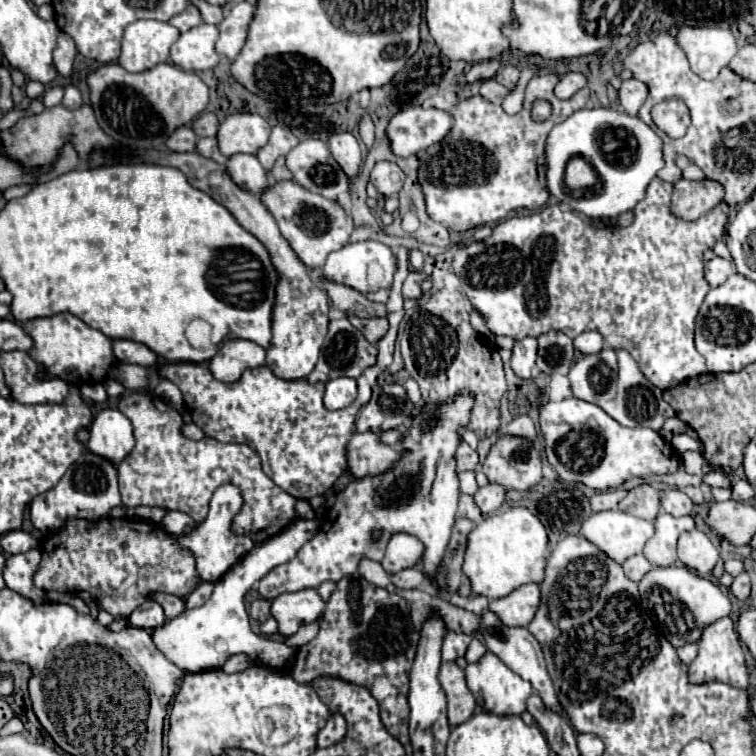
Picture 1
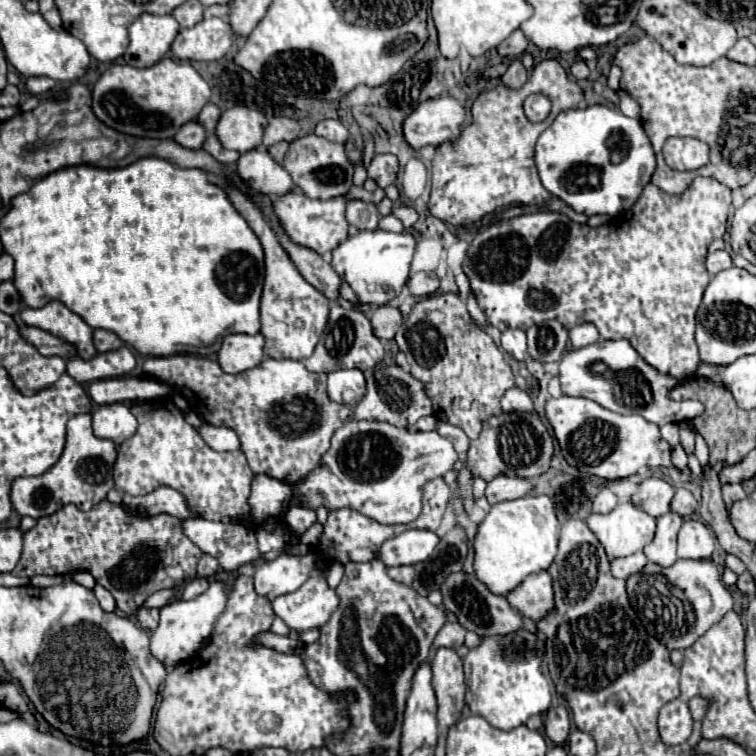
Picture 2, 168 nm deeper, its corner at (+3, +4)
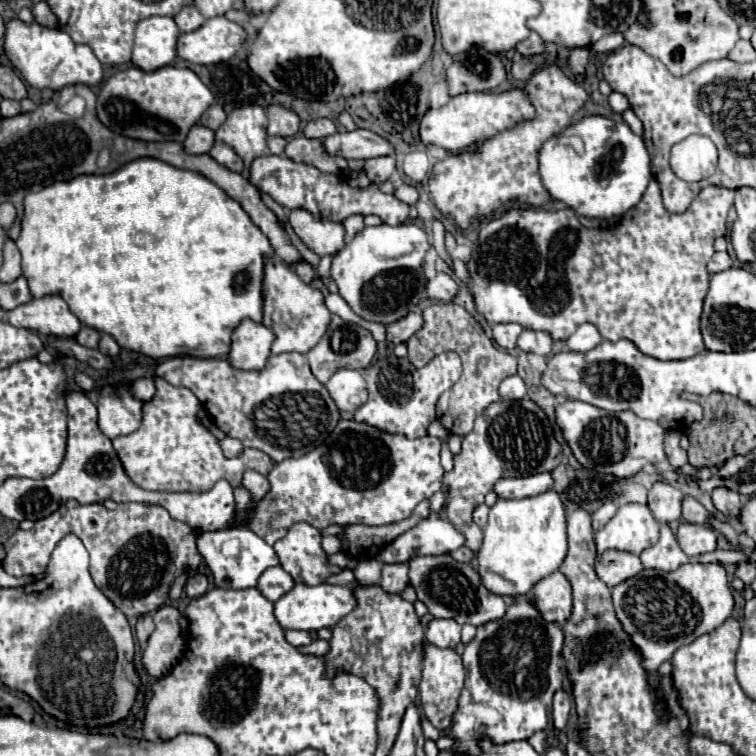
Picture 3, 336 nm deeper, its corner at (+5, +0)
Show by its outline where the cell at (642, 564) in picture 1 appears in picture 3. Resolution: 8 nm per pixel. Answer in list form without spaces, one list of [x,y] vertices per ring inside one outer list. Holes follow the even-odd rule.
[[[606,551],[596,559],[596,573],[608,587],[616,587],[640,571],[640,557],[626,551]]]

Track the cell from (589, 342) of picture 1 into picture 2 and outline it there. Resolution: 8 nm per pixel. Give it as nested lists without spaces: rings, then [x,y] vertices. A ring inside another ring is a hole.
[[[582,323],[582,325],[574,327],[574,329],[570,329],[570,343],[572,343],[574,349],[588,347],[588,345],[596,343],[598,339],[600,339],[600,333],[592,323]]]

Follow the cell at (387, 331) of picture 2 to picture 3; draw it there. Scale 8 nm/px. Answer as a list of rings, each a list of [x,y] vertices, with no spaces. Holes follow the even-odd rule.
[[[408,313],[404,319],[398,319],[396,323],[386,325],[386,341],[398,345],[406,343],[418,329],[422,327],[422,315],[418,313]]]

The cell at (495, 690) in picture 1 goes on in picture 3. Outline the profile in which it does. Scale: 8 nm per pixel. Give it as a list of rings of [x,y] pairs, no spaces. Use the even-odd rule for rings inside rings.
[[[526,597],[514,601],[500,621],[486,623],[478,629],[476,637],[466,645],[462,655],[466,683],[450,731],[450,737],[456,739],[458,751],[478,755],[478,743],[484,735],[488,735],[494,743],[508,743],[528,739],[534,731],[546,729],[552,695],[562,685],[562,641],[564,635],[560,625],[546,623]]]

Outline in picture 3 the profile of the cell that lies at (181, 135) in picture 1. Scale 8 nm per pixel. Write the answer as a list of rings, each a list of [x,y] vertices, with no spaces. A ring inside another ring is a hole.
[[[194,125],[188,137],[184,139],[184,151],[192,155],[202,155],[208,153],[210,147],[214,145],[214,131],[204,127],[204,125]]]

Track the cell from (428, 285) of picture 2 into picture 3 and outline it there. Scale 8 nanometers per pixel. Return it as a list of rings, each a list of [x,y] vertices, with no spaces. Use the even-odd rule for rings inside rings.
[[[438,273],[434,279],[428,281],[426,291],[432,301],[450,301],[458,291],[458,283],[450,275]]]

